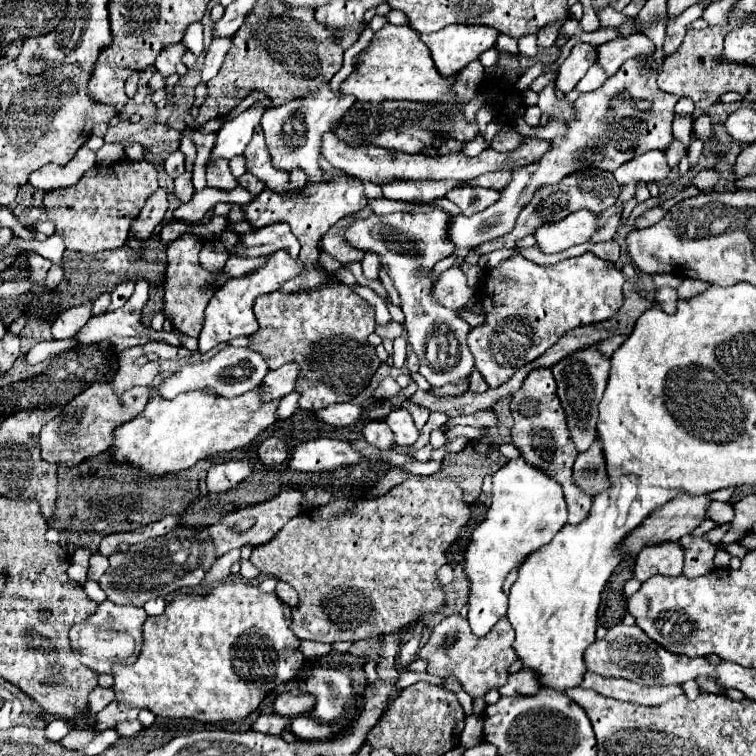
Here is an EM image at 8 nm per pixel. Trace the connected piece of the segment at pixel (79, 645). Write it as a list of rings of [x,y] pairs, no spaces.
[[[105,600],[97,606],[95,614],[85,622],[85,626],[75,624],[69,632],[71,648],[79,654],[79,660],[95,672],[111,672],[115,662],[131,662],[131,656],[137,656],[141,650],[141,626],[147,620],[147,612],[137,606],[117,606],[111,600]]]

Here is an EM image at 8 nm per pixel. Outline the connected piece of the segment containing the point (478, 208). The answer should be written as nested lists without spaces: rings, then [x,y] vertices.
[[[455,188],[445,198],[455,202],[465,216],[471,216],[489,208],[493,202],[497,202],[499,196],[501,192],[491,188]]]

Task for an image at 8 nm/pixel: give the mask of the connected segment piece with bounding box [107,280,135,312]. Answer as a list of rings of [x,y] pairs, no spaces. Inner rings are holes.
[[[127,280],[127,282],[121,282],[113,292],[111,292],[111,304],[109,304],[109,312],[117,310],[121,304],[127,302],[127,298],[133,294],[135,290],[135,280]]]

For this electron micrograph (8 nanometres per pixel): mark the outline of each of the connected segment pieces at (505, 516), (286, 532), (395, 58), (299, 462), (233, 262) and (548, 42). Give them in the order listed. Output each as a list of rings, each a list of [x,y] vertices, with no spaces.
[[[523,458],[509,460],[505,466],[501,466],[493,474],[491,492],[493,492],[493,502],[487,508],[485,520],[473,530],[471,544],[469,544],[469,548],[465,552],[465,560],[463,560],[463,572],[471,584],[467,620],[471,624],[473,634],[477,634],[477,636],[485,636],[497,624],[497,618],[503,618],[507,612],[507,596],[503,594],[503,582],[505,582],[507,574],[513,568],[517,568],[531,552],[549,544],[553,540],[553,536],[559,532],[559,528],[567,522],[567,506],[563,500],[561,486],[555,480],[551,480],[549,476],[545,476],[539,470],[535,470],[533,466],[529,466]]]
[[[399,484],[395,488],[391,488],[387,494],[377,496],[377,498],[341,498],[335,502],[329,502],[325,506],[307,510],[303,514],[299,514],[297,518],[289,520],[281,532],[275,534],[275,538],[271,538],[271,542],[255,546],[253,554],[251,554],[251,564],[255,568],[261,570],[261,574],[275,574],[275,578],[287,580],[297,592],[299,592],[299,604],[295,608],[291,608],[293,614],[293,624],[291,630],[297,638],[301,640],[313,640],[313,642],[337,642],[337,640],[365,640],[365,638],[379,638],[385,634],[397,634],[403,628],[407,628],[411,622],[427,616],[429,612],[441,608],[445,604],[445,592],[443,586],[437,580],[437,572],[439,568],[447,562],[447,550],[449,546],[457,540],[457,536],[461,534],[461,530],[467,526],[469,518],[471,518],[471,508],[473,504],[463,500],[463,492],[457,484]]]
[[[385,24],[379,32],[373,34],[369,50],[361,56],[361,62],[357,70],[343,82],[341,92],[353,94],[361,102],[385,102],[385,100],[413,100],[413,102],[443,102],[443,98],[453,98],[453,82],[459,78],[455,76],[443,76],[433,64],[433,58],[429,54],[429,48],[419,40],[419,34],[409,26],[395,26]]]
[[[317,438],[295,446],[289,468],[301,472],[335,472],[341,466],[357,464],[361,460],[363,452],[359,452],[353,442]]]
[[[229,256],[227,260],[227,266],[225,266],[225,272],[229,276],[245,276],[253,270],[259,270],[265,262],[269,260],[269,256],[261,256],[261,258],[237,258],[237,256]]]
[[[553,24],[553,26],[547,26],[541,30],[541,34],[537,34],[537,44],[543,46],[543,48],[549,48],[555,44],[557,40],[557,32],[559,32],[561,24]]]

